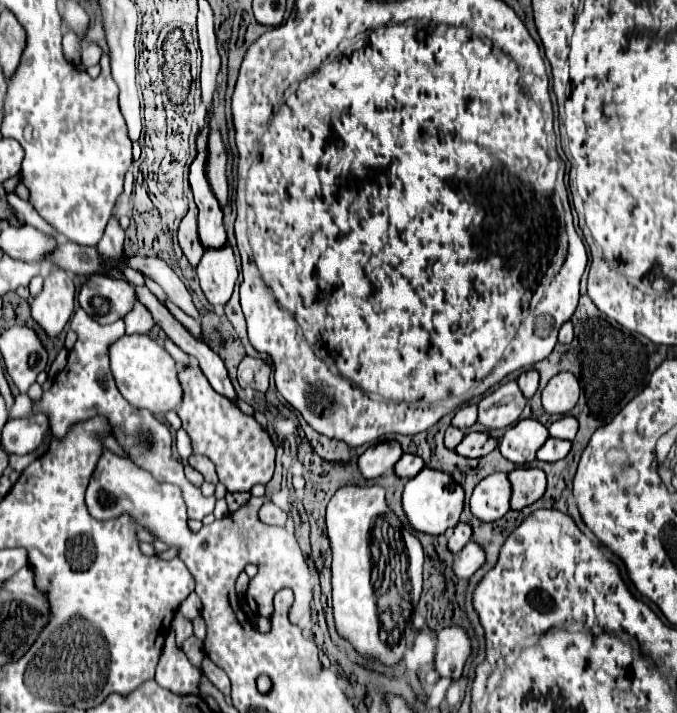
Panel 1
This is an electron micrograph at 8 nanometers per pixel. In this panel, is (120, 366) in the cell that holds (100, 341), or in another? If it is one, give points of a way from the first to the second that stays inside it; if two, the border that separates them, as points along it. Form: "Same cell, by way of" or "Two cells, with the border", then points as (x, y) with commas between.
Two cells, with the border (125, 334), (113, 345), (110, 345), (109, 348), (110, 371), (112, 372), (116, 387), (121, 396), (132, 407), (148, 410), (160, 418)

